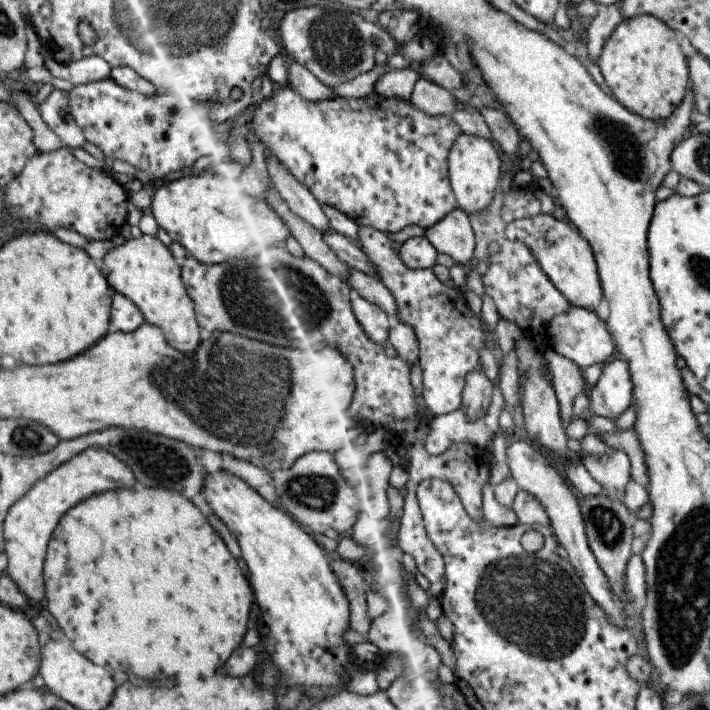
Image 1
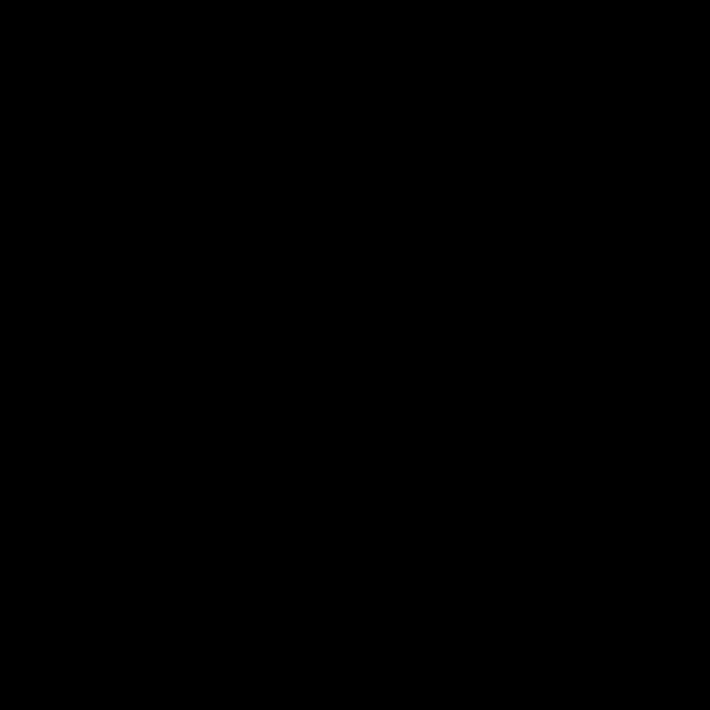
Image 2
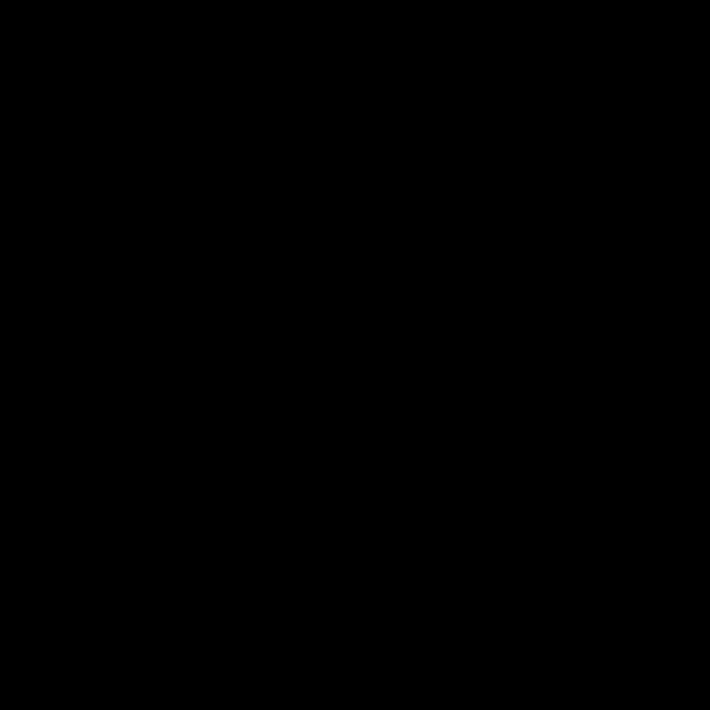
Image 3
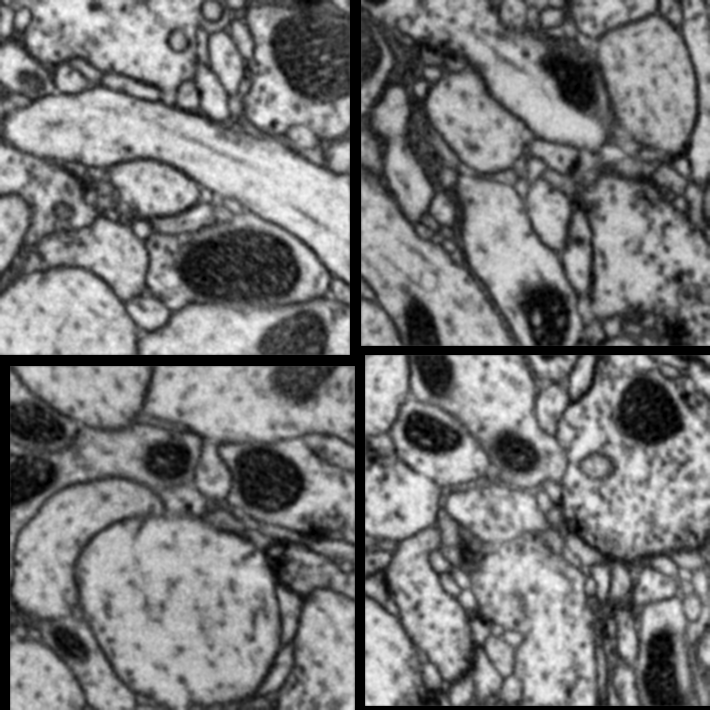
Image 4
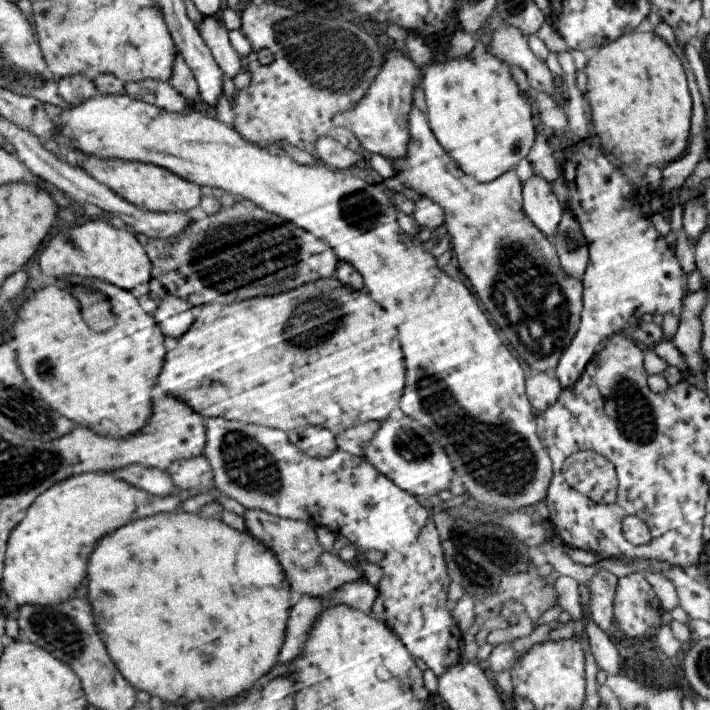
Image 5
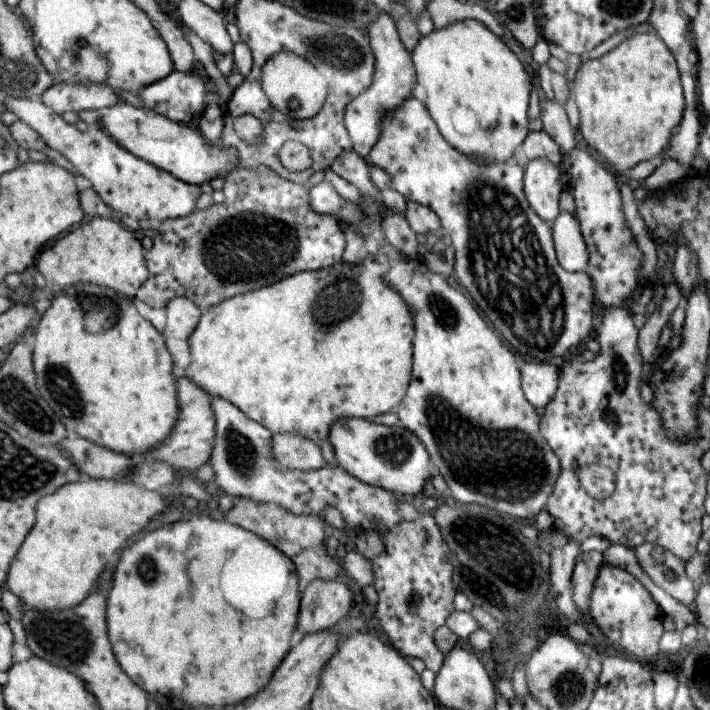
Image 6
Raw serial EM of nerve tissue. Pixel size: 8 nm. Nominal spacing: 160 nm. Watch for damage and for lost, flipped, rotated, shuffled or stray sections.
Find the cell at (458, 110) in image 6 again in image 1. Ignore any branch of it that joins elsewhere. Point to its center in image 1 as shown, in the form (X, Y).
(475, 168)

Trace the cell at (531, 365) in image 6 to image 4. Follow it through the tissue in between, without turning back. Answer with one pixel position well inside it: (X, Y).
(555, 398)

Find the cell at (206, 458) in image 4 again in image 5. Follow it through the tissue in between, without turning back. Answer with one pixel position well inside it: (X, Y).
(196, 475)

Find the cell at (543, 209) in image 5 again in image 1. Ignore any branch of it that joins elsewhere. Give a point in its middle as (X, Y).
(565, 257)

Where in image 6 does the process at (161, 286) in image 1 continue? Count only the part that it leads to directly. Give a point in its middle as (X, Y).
(104, 253)

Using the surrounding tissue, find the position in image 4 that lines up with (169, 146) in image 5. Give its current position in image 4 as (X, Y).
(163, 145)

